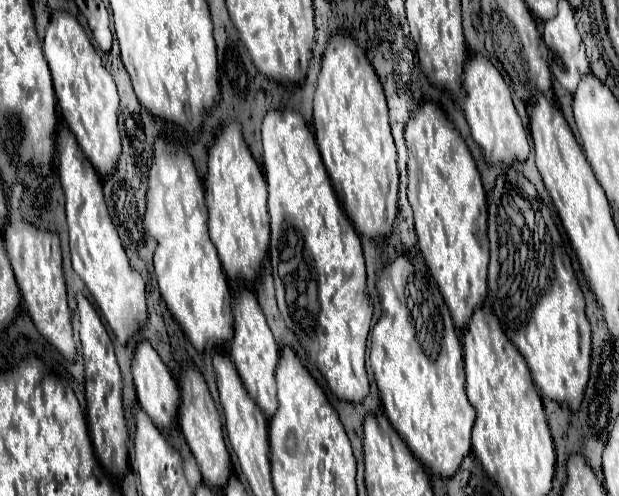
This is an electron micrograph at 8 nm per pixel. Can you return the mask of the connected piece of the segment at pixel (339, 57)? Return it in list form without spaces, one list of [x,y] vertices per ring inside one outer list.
[[[332,35],[314,93],[316,143],[348,219],[366,237],[388,237],[398,215],[398,165],[382,83],[356,39]]]

